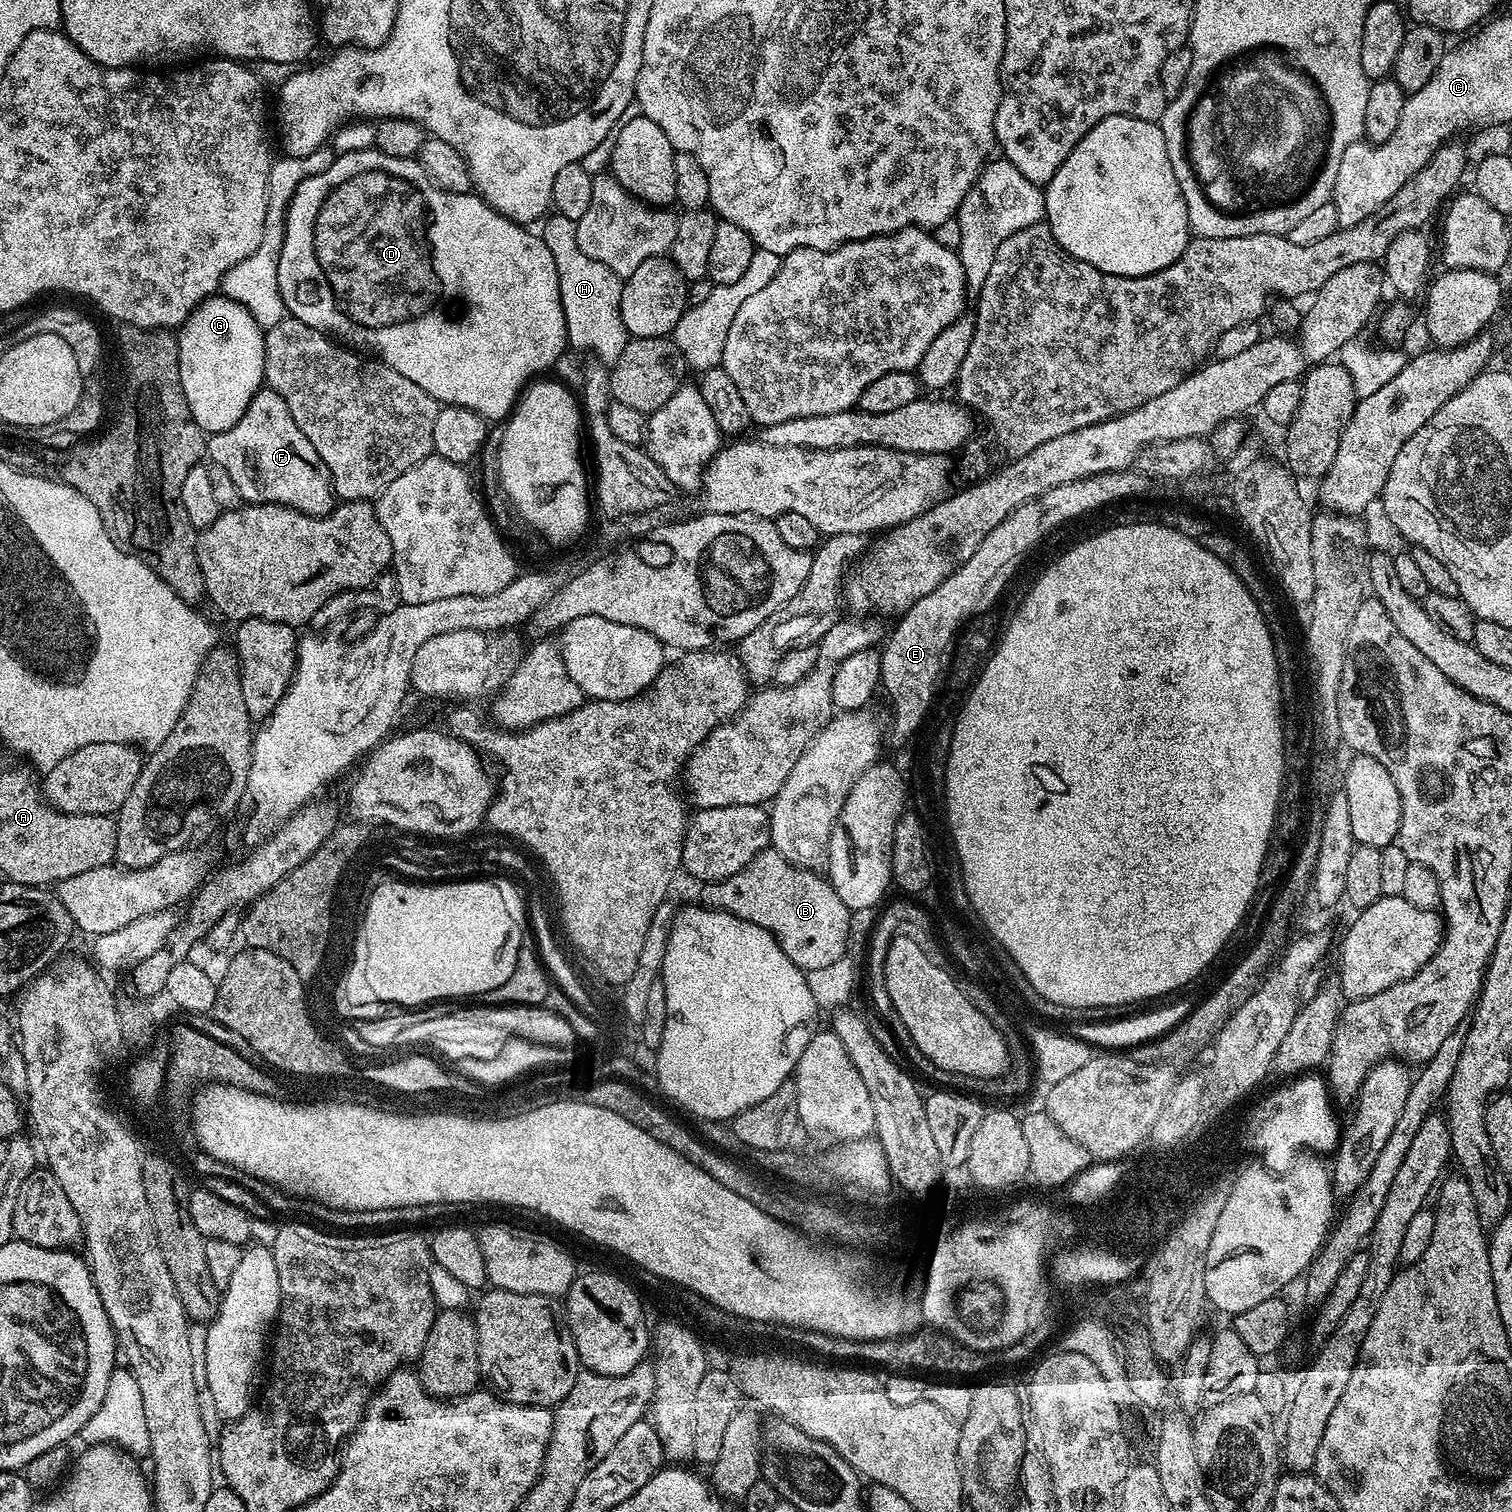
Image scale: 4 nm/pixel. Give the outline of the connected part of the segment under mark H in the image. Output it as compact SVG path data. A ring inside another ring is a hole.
M553 213L543 224L540 237L546 242L558 271L559 296L566 318L568 343L573 349L594 354L599 363L611 366L630 339L621 316L623 281L608 266L582 254L577 246L575 220Z

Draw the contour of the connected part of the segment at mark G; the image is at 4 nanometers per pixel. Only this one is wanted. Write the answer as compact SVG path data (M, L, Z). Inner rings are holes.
M223 294L208 297L180 326L178 370L182 378L182 394L186 394L194 422L198 422L198 426L206 434L230 430L230 426L234 426L234 422L238 422L242 414L246 414L246 406L250 406L254 394L265 383L264 334L265 329L258 326L245 304L239 304Z

